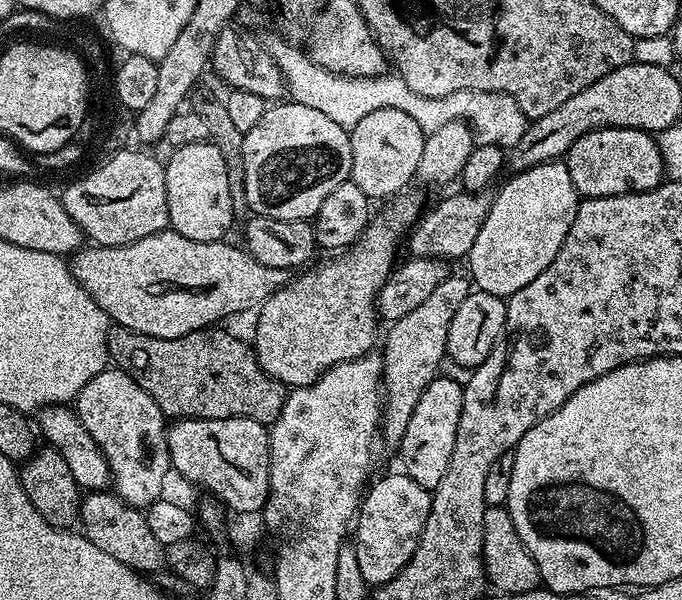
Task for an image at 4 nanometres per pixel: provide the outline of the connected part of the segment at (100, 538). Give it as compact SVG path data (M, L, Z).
M105 490L103 492L87 493L80 501L80 518L79 523L84 524L82 527L83 535L87 536L98 550L103 550L105 554L110 554L110 558L118 558L126 566L130 566L135 572L141 574L160 574L168 567L168 553L162 542L154 538L154 533L150 530L150 525L146 515L141 509L134 507L133 504L127 504L122 497L117 496L115 491Z

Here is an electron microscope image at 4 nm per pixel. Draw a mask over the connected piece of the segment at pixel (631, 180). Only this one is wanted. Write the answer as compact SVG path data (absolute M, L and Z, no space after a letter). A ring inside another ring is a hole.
M603 128L582 134L582 138L570 146L566 163L570 182L574 182L577 192L584 198L645 192L654 190L666 180L659 139L651 132L633 128Z

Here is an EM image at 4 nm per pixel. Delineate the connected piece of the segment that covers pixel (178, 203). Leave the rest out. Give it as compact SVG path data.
M185 142L171 154L173 156L164 164L171 231L182 234L182 238L194 238L194 242L224 240L232 228L234 215L221 151L211 142Z

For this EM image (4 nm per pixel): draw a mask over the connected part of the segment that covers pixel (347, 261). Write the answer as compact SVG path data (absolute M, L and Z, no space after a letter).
M405 190L400 193L399 196L393 196L383 205L384 216L369 219L368 225L364 228L364 233L361 234L356 241L352 243L351 248L341 251L339 254L333 255L332 260L328 260L325 264L320 264L317 268L309 267L307 270L301 271L300 276L297 278L289 279L288 283L284 285L274 293L274 295L266 301L266 303L261 304L258 309L258 315L260 317L256 320L256 340L254 339L254 347L256 350L256 357L258 362L262 366L262 370L266 370L266 374L270 374L274 378L278 378L283 384L287 384L289 389L301 388L307 384L314 383L319 376L326 370L330 370L334 366L338 366L342 362L350 362L354 358L359 356L367 356L373 351L372 348L377 347L378 336L376 340L376 324L378 325L378 309L376 307L376 299L378 294L382 290L382 286L386 282L389 275L392 273L394 265L397 263L396 251L402 248L402 241L407 237L408 233L412 230L412 225L420 219L422 215L422 207L420 208L420 196L413 190Z

